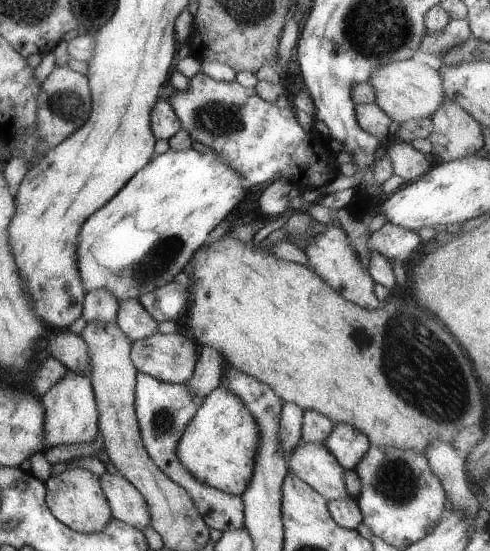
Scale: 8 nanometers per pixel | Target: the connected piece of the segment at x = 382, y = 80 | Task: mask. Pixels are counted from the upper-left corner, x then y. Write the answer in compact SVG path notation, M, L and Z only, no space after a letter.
M412 58L388 62L386 66L376 68L368 83L376 92L375 104L391 121L400 124L412 120L431 118L432 114L444 104L446 98L439 72L428 65L416 62Z

